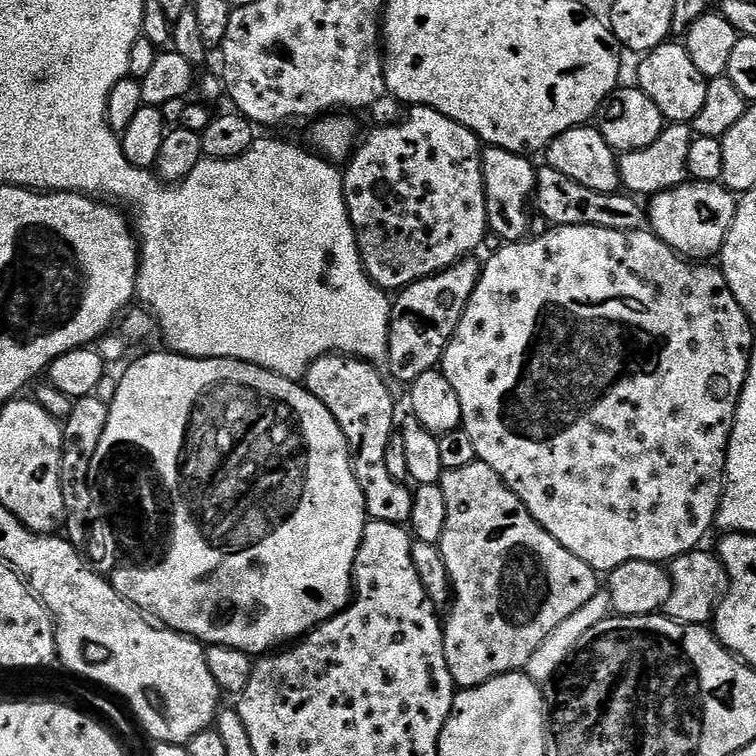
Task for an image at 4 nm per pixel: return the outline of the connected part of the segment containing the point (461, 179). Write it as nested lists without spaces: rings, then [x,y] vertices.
[[[413,107],[412,112],[401,124],[388,124],[385,128],[376,128],[372,133],[365,135],[359,141],[358,147],[352,153],[352,159],[347,161],[343,169],[344,197],[350,214],[350,222],[356,231],[356,241],[360,247],[360,257],[364,263],[364,269],[368,276],[376,283],[377,288],[385,290],[399,290],[409,288],[414,282],[418,282],[427,276],[438,274],[450,266],[454,266],[459,260],[471,257],[472,252],[484,240],[484,235],[489,235],[488,211],[486,210],[486,194],[484,193],[484,179],[482,178],[482,141],[466,126],[446,118],[433,108]]]

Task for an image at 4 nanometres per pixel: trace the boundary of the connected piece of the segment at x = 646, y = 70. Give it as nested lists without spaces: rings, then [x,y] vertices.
[[[672,43],[659,44],[654,50],[639,57],[640,65],[636,68],[635,83],[644,91],[646,98],[650,98],[650,102],[654,102],[658,110],[662,110],[668,124],[691,125],[698,110],[702,110],[702,105],[706,103],[708,80],[702,74],[698,74],[694,61],[690,59],[683,43]]]

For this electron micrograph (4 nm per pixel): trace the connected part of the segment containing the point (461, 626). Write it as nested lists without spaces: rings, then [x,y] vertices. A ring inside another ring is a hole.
[[[477,462],[470,466],[462,466],[458,470],[447,470],[440,477],[439,486],[442,494],[446,494],[446,530],[442,530],[442,538],[438,547],[442,554],[442,562],[446,562],[446,570],[450,574],[453,594],[451,605],[446,612],[448,620],[446,616],[442,624],[446,666],[450,666],[452,683],[456,685],[457,689],[477,688],[495,676],[527,669],[534,650],[538,650],[538,646],[542,646],[542,642],[546,642],[549,634],[558,626],[562,626],[562,622],[566,622],[566,618],[570,618],[570,614],[574,614],[574,610],[582,610],[582,606],[586,606],[586,602],[590,602],[590,598],[594,598],[594,594],[598,590],[598,584],[596,584],[598,573],[590,566],[586,566],[586,562],[582,562],[582,558],[574,558],[574,554],[570,554],[570,550],[566,550],[566,546],[559,544],[535,520],[530,514],[530,510],[526,510],[526,506],[516,497],[514,490],[510,490],[504,484],[501,476],[490,466]]]

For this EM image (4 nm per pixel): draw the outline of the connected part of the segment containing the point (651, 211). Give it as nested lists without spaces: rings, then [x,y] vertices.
[[[685,182],[677,188],[659,192],[657,196],[651,197],[646,216],[650,221],[651,231],[655,232],[656,237],[666,246],[693,262],[704,262],[719,253],[736,217],[737,203],[737,197],[729,192],[723,183]]]

